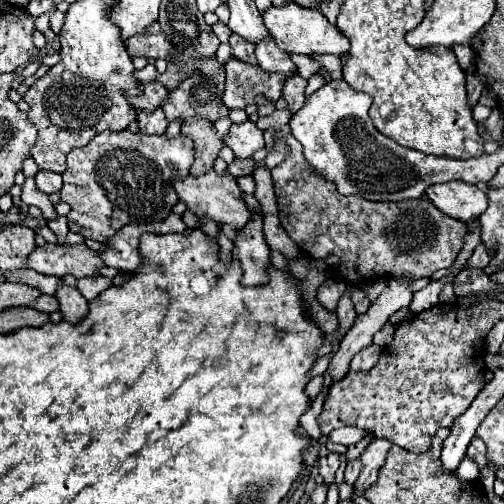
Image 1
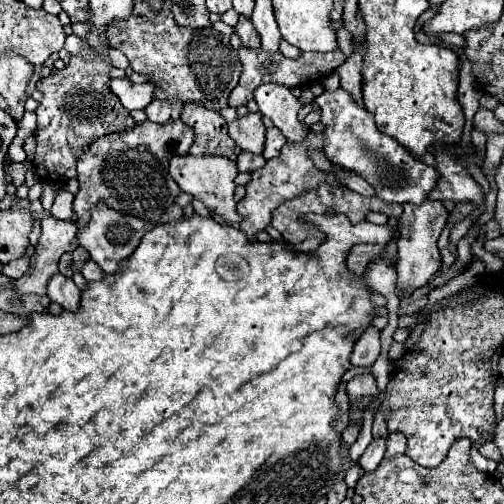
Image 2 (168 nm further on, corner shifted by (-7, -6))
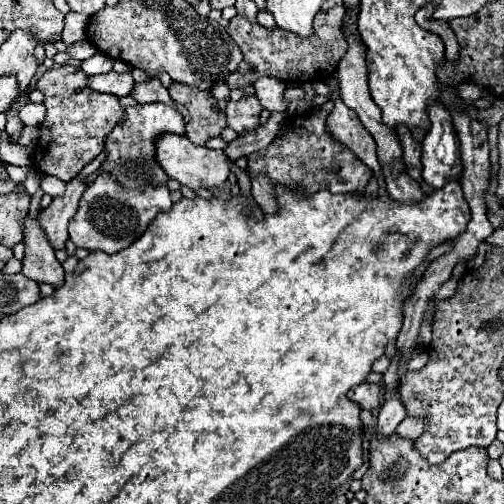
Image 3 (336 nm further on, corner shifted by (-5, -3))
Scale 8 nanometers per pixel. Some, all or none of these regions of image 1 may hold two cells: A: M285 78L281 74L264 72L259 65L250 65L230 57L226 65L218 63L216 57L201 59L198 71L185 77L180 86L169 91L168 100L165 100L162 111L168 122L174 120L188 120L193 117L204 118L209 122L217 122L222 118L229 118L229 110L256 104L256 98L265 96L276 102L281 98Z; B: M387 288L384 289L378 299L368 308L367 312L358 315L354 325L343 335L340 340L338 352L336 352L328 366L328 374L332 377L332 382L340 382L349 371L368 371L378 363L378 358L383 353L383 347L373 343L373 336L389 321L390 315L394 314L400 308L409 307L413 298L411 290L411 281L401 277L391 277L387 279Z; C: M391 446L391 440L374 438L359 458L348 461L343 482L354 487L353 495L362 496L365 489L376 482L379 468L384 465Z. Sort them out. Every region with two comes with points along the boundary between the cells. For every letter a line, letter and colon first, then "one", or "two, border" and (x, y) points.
A: two, border (224, 66), (224, 86), (220, 99), (229, 109)
B: two, border (373, 343), (364, 347), (350, 360), (350, 370)
C: two, border (359, 458), (361, 468), (353, 486)

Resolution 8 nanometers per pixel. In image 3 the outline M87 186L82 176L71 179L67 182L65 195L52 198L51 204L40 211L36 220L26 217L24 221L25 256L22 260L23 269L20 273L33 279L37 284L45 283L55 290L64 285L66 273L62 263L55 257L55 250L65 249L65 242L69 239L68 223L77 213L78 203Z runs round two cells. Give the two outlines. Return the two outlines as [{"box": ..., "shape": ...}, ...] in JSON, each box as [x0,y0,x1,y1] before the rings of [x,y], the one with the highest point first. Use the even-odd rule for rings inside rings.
[{"box":[36,176,87,250],"shape":[[[82,176],[71,179],[71,181],[67,182],[65,195],[63,197],[52,198],[51,204],[40,211],[39,217],[36,220],[54,250],[65,249],[65,242],[69,239],[68,223],[75,216],[75,213],[77,213],[78,203],[87,186]]]},{"box":[20,217,66,290],"shape":[[[26,217],[24,235],[25,256],[20,273],[33,279],[37,284],[45,283],[57,290],[64,285],[66,273],[37,220]]]}]

